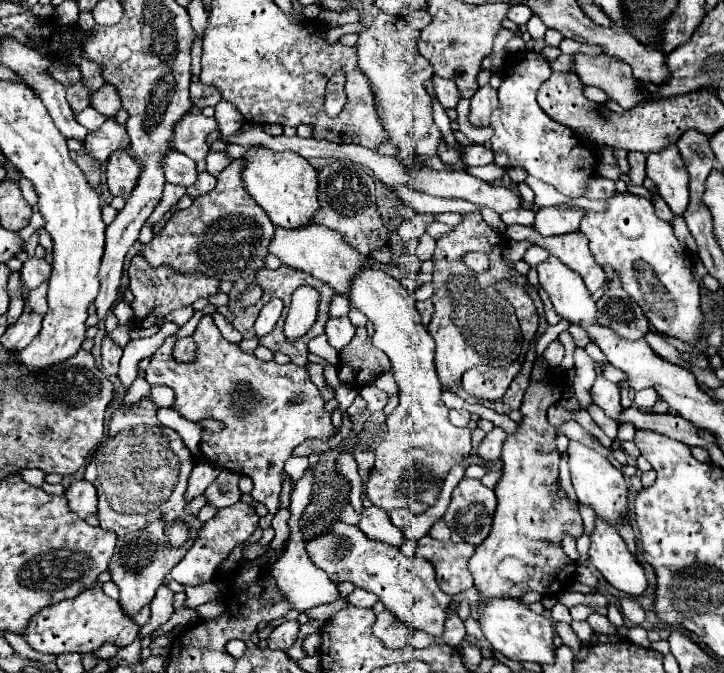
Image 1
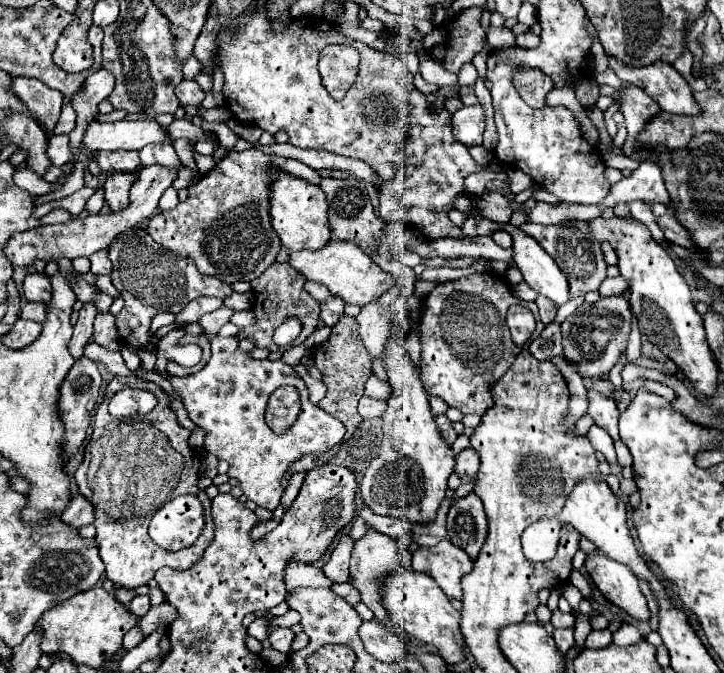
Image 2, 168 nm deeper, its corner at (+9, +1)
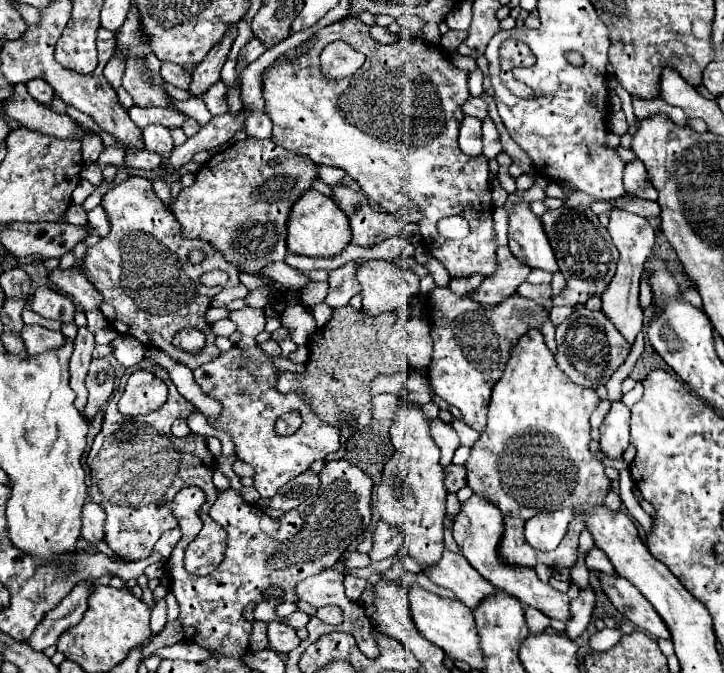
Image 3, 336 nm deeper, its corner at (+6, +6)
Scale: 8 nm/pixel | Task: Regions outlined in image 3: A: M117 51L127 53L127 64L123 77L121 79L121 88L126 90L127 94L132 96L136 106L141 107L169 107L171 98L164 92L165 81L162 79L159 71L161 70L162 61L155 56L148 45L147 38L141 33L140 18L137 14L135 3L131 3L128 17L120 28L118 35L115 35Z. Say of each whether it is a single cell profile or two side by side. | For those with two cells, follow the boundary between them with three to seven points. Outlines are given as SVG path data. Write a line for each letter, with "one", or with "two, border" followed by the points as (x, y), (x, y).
A: one

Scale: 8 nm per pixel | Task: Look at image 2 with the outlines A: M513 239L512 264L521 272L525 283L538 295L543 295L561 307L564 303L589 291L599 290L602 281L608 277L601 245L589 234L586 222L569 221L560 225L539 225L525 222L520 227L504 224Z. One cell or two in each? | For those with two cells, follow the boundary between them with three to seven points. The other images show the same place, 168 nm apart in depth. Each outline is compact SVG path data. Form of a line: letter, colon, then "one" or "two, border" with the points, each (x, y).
A: two, border (520, 227), (558, 266), (568, 282), (570, 297)

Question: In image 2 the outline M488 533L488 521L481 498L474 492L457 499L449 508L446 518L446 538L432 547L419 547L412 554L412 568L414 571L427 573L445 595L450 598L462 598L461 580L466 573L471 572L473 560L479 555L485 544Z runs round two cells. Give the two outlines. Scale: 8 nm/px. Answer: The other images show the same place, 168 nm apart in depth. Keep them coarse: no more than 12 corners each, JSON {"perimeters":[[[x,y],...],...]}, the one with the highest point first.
{"perimeters":[[[481,498],[457,499],[446,518],[446,538],[470,559],[488,533]],[[448,538],[414,551],[412,568],[460,600],[473,560]]]}

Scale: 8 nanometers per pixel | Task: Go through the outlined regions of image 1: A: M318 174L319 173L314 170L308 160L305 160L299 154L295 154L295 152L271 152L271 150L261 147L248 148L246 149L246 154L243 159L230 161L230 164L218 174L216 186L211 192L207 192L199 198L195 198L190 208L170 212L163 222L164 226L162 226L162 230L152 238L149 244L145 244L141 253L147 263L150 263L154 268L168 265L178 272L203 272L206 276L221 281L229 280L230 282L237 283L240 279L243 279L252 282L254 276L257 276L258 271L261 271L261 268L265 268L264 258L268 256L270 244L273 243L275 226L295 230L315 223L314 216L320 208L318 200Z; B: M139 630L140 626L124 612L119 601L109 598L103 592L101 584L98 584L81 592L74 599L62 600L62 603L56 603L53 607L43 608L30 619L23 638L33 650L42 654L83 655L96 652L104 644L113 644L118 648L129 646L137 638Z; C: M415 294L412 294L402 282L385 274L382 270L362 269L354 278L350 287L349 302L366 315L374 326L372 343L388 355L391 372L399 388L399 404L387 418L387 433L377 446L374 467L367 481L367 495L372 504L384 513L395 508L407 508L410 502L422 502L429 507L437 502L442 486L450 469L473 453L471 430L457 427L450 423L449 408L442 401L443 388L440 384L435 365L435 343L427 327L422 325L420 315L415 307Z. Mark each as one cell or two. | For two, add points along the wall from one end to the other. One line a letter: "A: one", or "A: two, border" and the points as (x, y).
A: two, border (243, 158), (244, 166), (241, 171), (243, 185), (249, 195), (275, 225)
B: one
C: one

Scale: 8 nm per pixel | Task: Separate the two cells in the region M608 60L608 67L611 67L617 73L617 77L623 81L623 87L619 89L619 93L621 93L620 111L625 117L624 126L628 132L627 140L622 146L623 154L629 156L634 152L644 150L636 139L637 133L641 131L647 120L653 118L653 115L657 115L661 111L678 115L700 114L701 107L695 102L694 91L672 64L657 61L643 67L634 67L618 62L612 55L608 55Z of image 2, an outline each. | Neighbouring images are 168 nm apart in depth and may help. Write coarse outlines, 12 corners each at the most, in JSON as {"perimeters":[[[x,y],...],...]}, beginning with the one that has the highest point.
{"perimeters":[[[608,55],[623,82],[644,89],[661,111],[698,115],[679,71],[665,61],[626,66]],[[623,82],[620,111],[628,132],[622,151],[644,150],[636,139],[644,123],[661,112],[637,85]]]}

